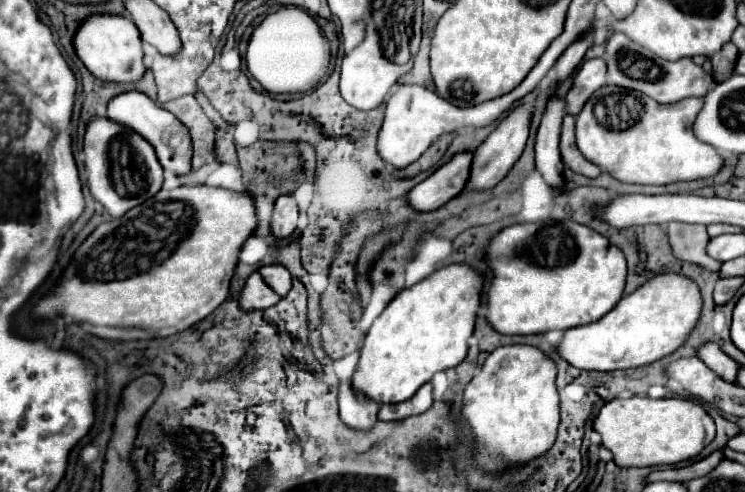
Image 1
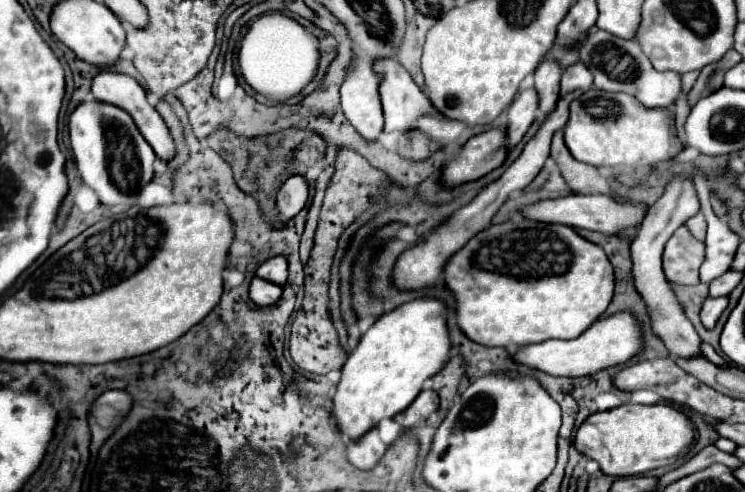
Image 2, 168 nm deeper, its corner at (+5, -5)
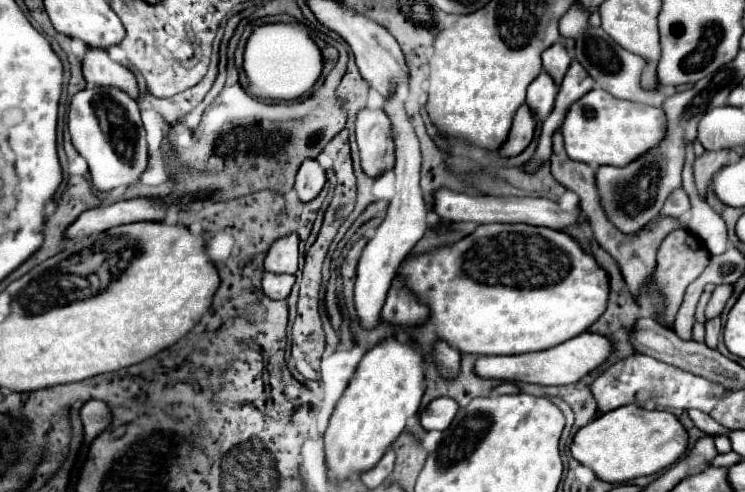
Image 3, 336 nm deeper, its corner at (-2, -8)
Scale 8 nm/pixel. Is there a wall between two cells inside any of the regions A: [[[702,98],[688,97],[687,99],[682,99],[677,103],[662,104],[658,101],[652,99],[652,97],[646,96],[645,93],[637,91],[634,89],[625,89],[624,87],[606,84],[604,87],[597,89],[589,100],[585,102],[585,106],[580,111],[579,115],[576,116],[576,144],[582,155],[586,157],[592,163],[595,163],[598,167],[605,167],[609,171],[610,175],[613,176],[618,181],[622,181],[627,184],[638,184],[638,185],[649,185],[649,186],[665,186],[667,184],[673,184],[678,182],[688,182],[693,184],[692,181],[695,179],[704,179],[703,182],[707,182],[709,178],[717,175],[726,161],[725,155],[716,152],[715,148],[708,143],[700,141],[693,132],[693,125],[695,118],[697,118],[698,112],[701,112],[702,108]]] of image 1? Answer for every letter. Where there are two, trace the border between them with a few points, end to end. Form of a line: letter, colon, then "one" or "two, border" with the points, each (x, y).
A: one

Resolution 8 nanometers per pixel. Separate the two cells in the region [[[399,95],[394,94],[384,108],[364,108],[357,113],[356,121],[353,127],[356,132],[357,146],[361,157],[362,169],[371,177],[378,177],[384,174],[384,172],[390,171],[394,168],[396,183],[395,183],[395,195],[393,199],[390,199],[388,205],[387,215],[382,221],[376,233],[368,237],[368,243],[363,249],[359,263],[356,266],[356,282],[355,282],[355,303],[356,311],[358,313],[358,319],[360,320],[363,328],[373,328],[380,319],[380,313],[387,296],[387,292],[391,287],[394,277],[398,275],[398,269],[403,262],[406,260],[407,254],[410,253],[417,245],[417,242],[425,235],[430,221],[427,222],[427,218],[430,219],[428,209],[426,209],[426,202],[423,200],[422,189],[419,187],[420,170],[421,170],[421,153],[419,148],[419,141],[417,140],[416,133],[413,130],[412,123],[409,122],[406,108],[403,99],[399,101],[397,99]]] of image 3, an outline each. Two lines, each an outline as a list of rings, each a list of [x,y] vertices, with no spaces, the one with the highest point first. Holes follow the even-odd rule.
[[[394,94],[384,107],[385,114],[392,121],[392,130],[396,150],[396,162],[394,172],[396,176],[395,195],[390,199],[387,215],[382,221],[376,233],[368,237],[368,243],[363,249],[359,263],[356,266],[355,282],[355,303],[358,319],[363,328],[373,328],[380,319],[380,313],[391,287],[394,277],[398,275],[398,269],[406,260],[407,254],[410,253],[417,245],[417,242],[425,235],[430,221],[426,202],[423,200],[422,189],[419,187],[420,170],[421,170],[421,153],[419,141],[413,130],[412,123],[409,122],[403,99],[397,99],[399,95]]]
[[[364,108],[357,113],[353,124],[362,169],[371,177],[378,177],[394,168],[396,150],[392,121],[384,108]]]

